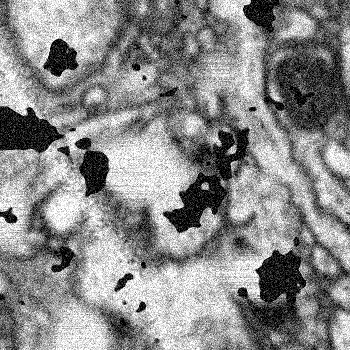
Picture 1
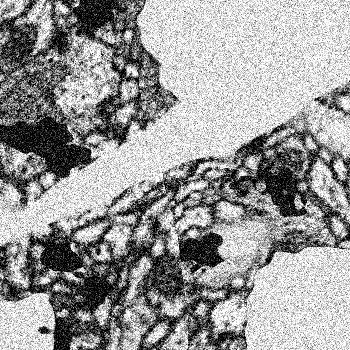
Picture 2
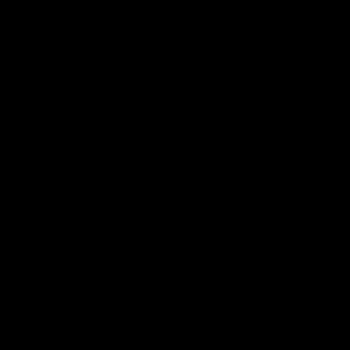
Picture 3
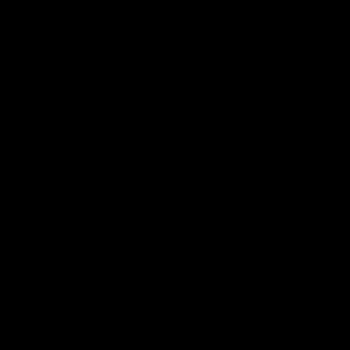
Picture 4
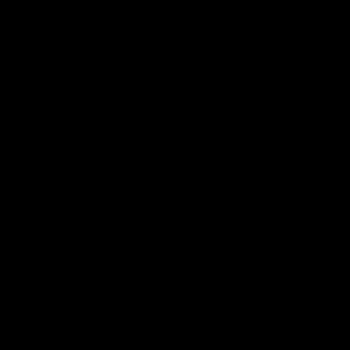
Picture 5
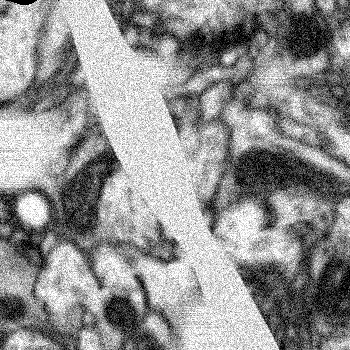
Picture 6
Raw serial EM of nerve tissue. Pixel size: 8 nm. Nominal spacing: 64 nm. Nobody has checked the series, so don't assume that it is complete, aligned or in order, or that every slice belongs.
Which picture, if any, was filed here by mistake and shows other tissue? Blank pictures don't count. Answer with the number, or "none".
2

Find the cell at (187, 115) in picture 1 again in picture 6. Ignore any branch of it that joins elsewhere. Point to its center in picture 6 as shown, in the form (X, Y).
(213, 101)

